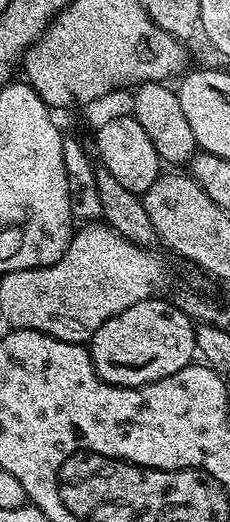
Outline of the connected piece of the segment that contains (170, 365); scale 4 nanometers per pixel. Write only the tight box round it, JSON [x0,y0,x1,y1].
[90,296,197,386]

